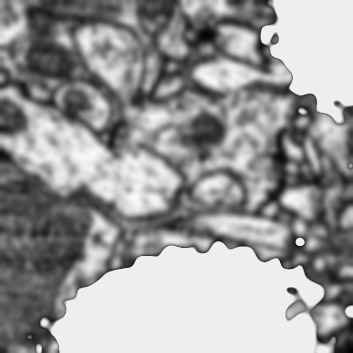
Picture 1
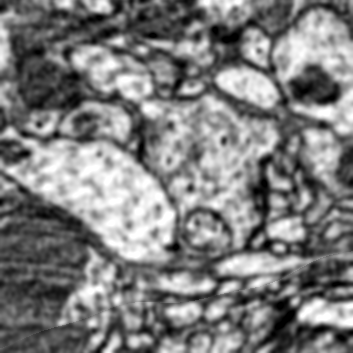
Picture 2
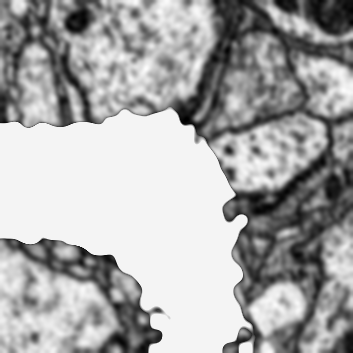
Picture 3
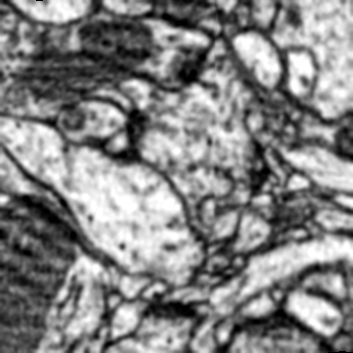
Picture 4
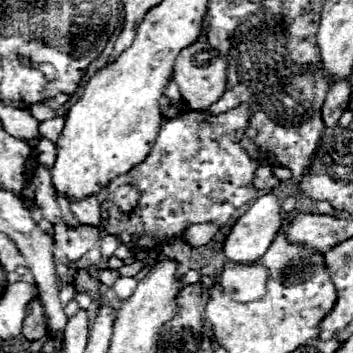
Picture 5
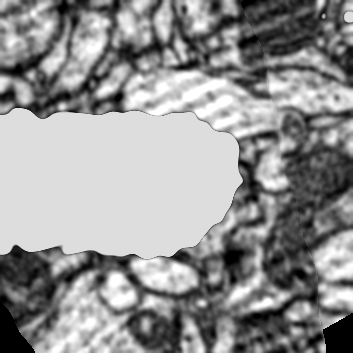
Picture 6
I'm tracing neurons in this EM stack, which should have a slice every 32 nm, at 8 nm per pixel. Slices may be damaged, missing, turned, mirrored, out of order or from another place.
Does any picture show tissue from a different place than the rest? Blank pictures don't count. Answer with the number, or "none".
3

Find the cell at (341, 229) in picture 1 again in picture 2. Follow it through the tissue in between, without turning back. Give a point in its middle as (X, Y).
(332, 233)

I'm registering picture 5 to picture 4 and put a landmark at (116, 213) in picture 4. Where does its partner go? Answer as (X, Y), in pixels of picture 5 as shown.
(120, 104)

